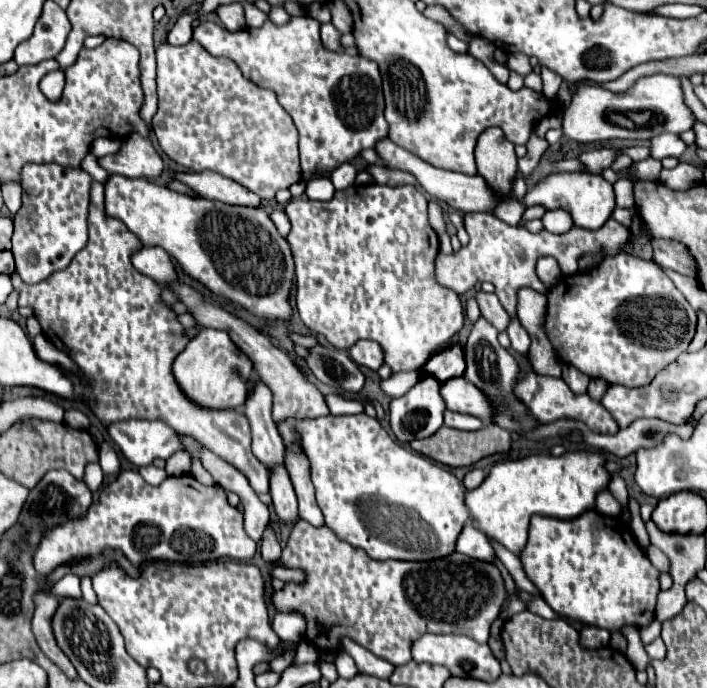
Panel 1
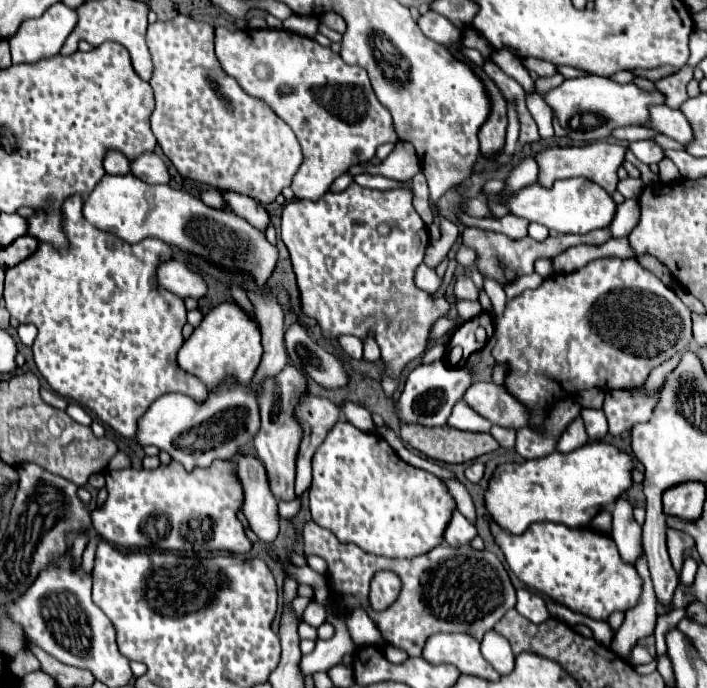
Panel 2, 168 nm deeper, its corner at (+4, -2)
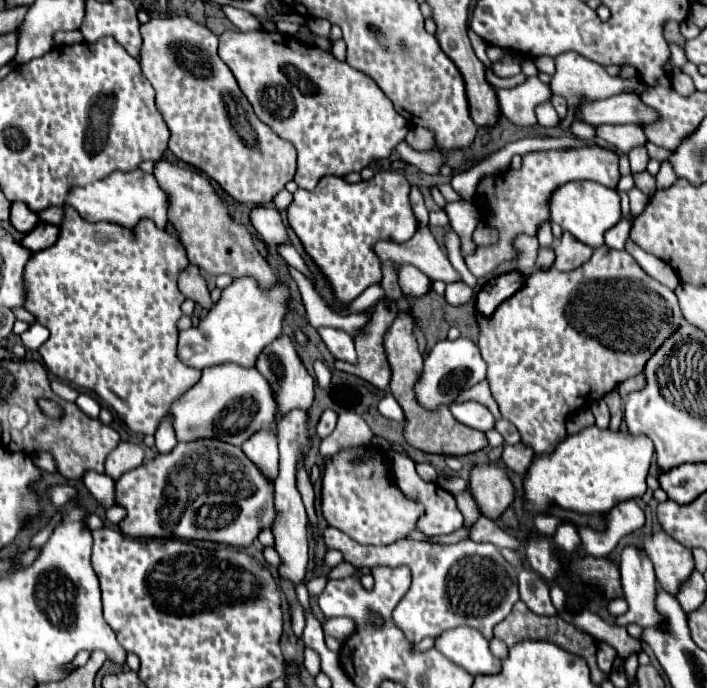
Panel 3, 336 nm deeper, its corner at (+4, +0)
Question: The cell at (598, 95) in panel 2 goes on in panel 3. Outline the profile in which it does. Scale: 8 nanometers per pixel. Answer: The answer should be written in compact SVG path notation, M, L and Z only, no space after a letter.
M528 77L524 83L512 89L496 89L500 115L518 127L532 127L537 124L534 109L552 97L552 91L538 77Z

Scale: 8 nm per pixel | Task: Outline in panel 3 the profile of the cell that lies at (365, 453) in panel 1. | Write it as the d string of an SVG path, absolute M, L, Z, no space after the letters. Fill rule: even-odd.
M368 447L368 449L356 449L356 451L342 451L334 455L334 459L326 465L324 477L322 477L322 513L332 527L340 529L342 533L346 533L348 537L352 537L362 545L388 545L412 533L416 529L416 521L424 511L422 511L422 505L404 497L400 489L394 485L390 477L390 463L384 459L384 455L374 447ZM356 457L364 457L364 461L354 463Z

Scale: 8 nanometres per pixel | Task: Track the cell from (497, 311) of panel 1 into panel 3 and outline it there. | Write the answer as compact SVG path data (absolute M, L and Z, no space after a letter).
M415 185L411 186L410 204L418 223L416 235L414 235L410 241L406 241L406 243L378 241L378 243L374 245L374 253L380 255L380 263L382 263L382 271L384 271L384 275L382 275L382 283L380 283L380 285L382 285L384 293L386 293L386 297L390 297L390 299L398 299L398 269L400 269L402 265L406 265L406 263L412 263L414 267L418 267L420 271L424 271L432 281L436 281L436 279L442 279L444 283L460 281L458 271L450 265L448 257L446 257L444 251L438 247L436 239L432 237L432 233L430 233L430 229L428 229L429 212L425 206L419 188Z

